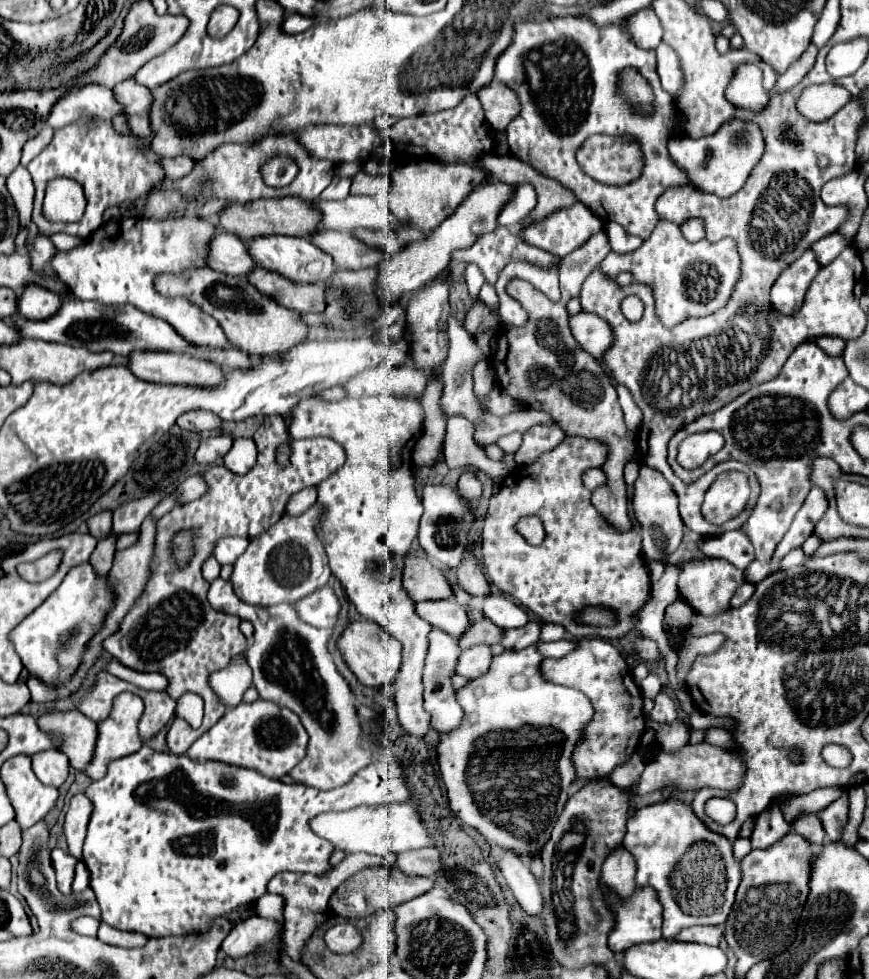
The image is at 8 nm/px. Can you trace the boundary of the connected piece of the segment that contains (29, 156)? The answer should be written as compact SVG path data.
M42 127L40 131L38 131L38 135L36 137L32 137L30 141L26 141L24 143L24 147L22 147L22 161L20 161L20 165L22 167L26 167L48 143L50 143L50 139L52 139L52 133L54 133L54 129L50 129L50 127Z

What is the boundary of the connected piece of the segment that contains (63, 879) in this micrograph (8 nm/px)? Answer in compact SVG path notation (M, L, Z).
M52 849L52 867L56 871L56 881L58 881L58 889L62 895L70 895L70 885L74 881L74 865L76 859L70 857L68 853L64 853L62 849Z

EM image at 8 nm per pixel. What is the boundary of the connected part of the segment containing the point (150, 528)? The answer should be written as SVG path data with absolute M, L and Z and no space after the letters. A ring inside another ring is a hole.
M148 515L146 519L144 519L144 523L142 523L142 527L140 527L140 539L138 539L138 543L136 545L132 545L130 549L124 549L124 551L116 551L116 557L114 557L114 567L110 569L110 573L114 573L114 581L122 581L122 577L126 577L126 585L118 585L118 589L122 589L122 597L118 597L118 605L114 607L114 611L110 613L110 617L104 621L104 625L102 625L102 631L94 637L94 641L90 641L90 649L86 651L86 655L84 655L84 663L80 665L80 669L78 669L78 673L74 675L74 679L68 683L68 685L64 685L64 687L58 687L58 689L44 689L44 695L54 695L54 699L66 699L66 697L70 697L74 691L78 691L80 689L80 685L84 683L84 675L92 669L92 665L98 661L98 657L102 655L102 651L104 651L104 647L102 647L102 641L106 639L106 637L110 637L110 635L114 635L118 629L120 629L120 623L122 623L122 619L128 615L128 611L134 607L134 603L136 603L136 599L144 593L144 587L146 587L146 583L148 583L148 579L150 579L150 563L152 563L152 557L154 557L154 539L156 539L156 521L158 519L154 519L152 515Z

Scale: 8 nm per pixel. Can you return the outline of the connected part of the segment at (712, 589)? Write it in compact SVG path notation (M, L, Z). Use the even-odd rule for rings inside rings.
M694 559L682 565L682 577L678 577L678 591L680 597L700 615L718 615L726 609L730 609L730 597L734 595L734 589L744 583L744 571L730 565L726 559Z

